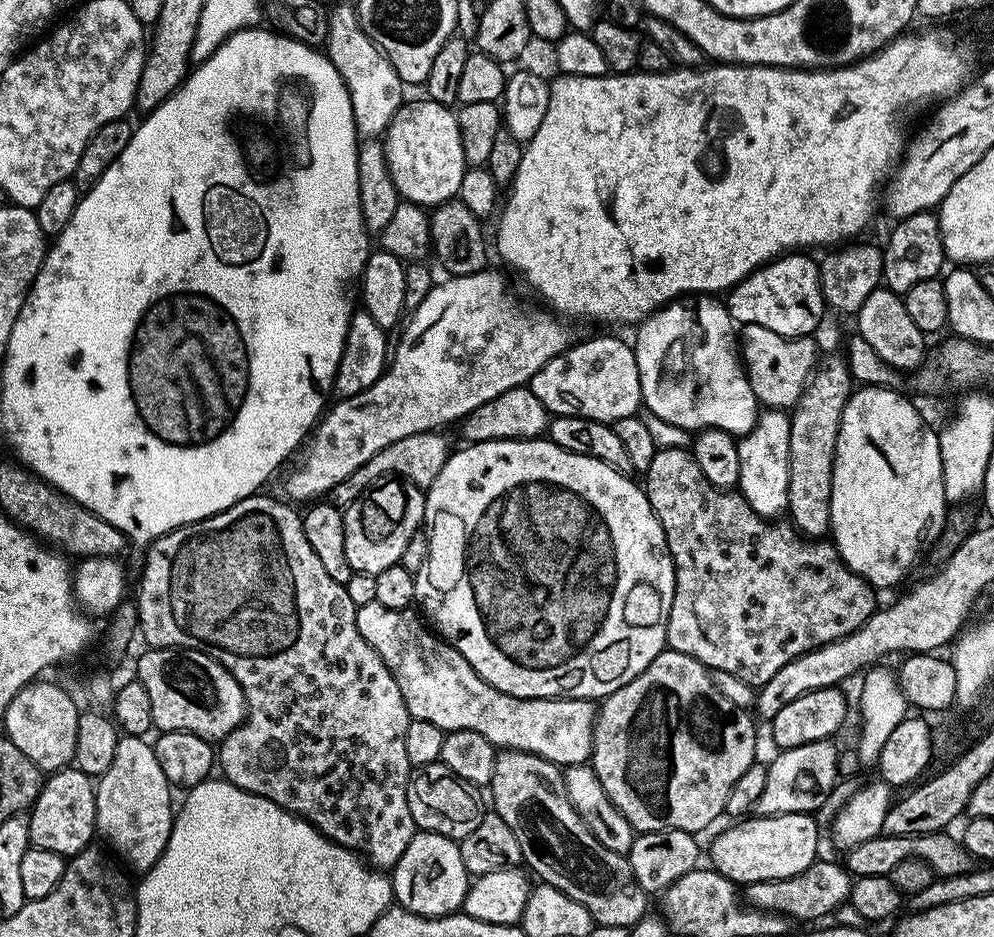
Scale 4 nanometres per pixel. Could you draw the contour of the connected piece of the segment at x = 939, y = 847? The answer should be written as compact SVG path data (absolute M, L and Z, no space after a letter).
M947 831L932 832L929 836L885 836L881 834L866 842L858 842L858 846L847 849L846 867L853 877L888 876L890 870L898 866L898 862L925 860L937 877L957 876L959 872L969 871L973 867L974 860L955 835L948 835Z

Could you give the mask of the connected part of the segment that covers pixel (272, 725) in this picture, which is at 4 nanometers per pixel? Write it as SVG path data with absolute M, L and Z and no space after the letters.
M257 494L248 496L242 502L238 502L234 506L230 506L225 512L214 514L210 518L200 520L196 524L183 524L180 528L175 528L173 532L168 532L164 536L160 536L153 540L147 549L148 561L144 564L144 577L140 580L140 600L138 599L139 611L139 627L138 632L142 637L144 635L145 645L148 648L189 648L190 650L198 650L202 654L206 654L210 658L217 660L226 670L230 670L230 674L234 674L234 678L238 682L238 686L242 686L242 694L244 695L244 720L231 732L225 740L219 741L218 744L218 768L222 771L223 779L229 780L234 786L238 786L242 790L246 790L255 796L266 798L270 802L274 802L280 808L284 808L287 812L293 812L295 816L301 816L303 820L308 821L316 827L321 834L328 840L332 840L335 844L341 844L343 848L348 848L352 852L359 854L371 867L377 870L391 870L396 867L398 858L402 858L402 854L406 854L406 846L410 846L410 842L416 836L418 831L414 818L410 814L410 802L408 801L408 777L410 775L410 765L406 758L406 730L408 729L409 714L406 710L406 702L402 698L402 690L398 690L398 682L392 677L392 672L386 666L386 662L382 662L382 658L378 658L378 654L366 642L366 638L362 638L362 634L358 630L358 622L356 621L357 606L354 602L350 602L350 594L347 587L338 582L334 582L334 578L330 578L330 574L326 574L326 569L322 567L322 562L318 558L318 554L314 554L310 542L306 542L306 534L304 533L304 522L301 513L295 512L291 503L285 502L283 499L275 500L272 496L264 496L265 494Z

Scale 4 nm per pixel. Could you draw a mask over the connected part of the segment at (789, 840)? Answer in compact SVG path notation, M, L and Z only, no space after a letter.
M791 812L781 816L753 815L732 822L725 832L713 838L710 864L738 886L790 878L794 874L802 874L806 866L818 859L819 852L816 851L820 848L820 831L822 828L817 823L817 817L807 812Z

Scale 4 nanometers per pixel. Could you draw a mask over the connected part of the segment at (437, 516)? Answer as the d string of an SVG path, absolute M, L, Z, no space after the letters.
M547 438L539 440L491 440L490 442L468 444L463 447L458 449L457 452L455 449L449 455L446 466L442 466L442 470L438 470L438 478L434 478L434 482L426 489L424 497L424 519L426 521L426 535L428 538L428 557L422 566L422 570L418 570L414 575L416 577L416 600L418 604L424 607L425 613L423 612L423 615L430 621L431 627L443 639L447 640L453 648L456 648L458 654L462 654L462 658L466 658L466 662L470 662L470 666L474 666L476 673L487 684L523 700L563 698L565 700L591 700L599 702L604 697L614 694L614 690L618 690L622 686L629 684L634 678L638 678L638 674L642 674L642 670L646 670L646 666L650 666L650 662L654 662L654 658L658 658L658 654L665 651L668 642L670 606L674 602L674 586L676 585L676 568L672 564L672 555L668 553L668 543L664 537L664 531L654 514L654 510L650 506L648 495L645 494L643 487L637 481L635 484L631 480L633 479L631 475L614 470L606 462L602 462L598 458L574 454L570 450L562 450L562 446L553 444Z

